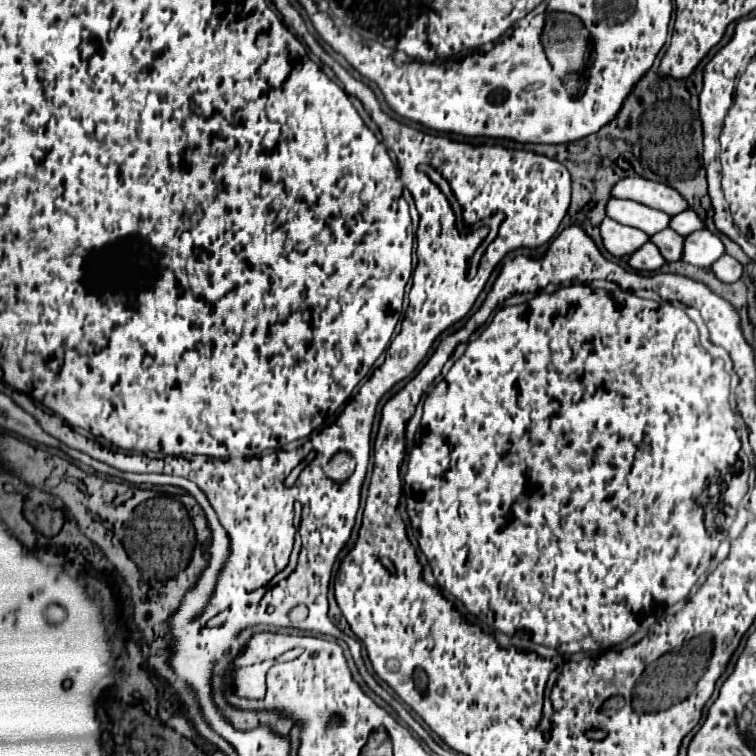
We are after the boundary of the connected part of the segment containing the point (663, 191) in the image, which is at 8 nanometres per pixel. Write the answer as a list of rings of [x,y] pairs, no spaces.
[[[628,177],[628,179],[618,181],[612,189],[612,197],[632,199],[642,205],[660,209],[668,215],[678,215],[678,211],[688,209],[686,199],[682,199],[682,195],[674,191],[674,187],[644,179],[644,177]]]

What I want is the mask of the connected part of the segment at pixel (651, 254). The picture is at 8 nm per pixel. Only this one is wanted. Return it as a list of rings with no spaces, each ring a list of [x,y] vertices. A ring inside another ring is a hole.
[[[650,241],[644,243],[630,257],[630,265],[634,269],[638,269],[638,271],[658,271],[664,263],[666,263],[666,259],[662,259],[662,253],[658,251],[658,247],[654,243],[650,243]]]

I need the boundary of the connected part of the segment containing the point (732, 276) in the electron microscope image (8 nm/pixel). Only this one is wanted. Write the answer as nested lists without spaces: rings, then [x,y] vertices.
[[[730,255],[720,257],[720,259],[712,265],[712,271],[714,271],[716,277],[718,277],[720,281],[724,281],[724,283],[734,283],[734,281],[738,281],[738,279],[742,277],[742,265],[740,265],[734,257],[730,257]]]

